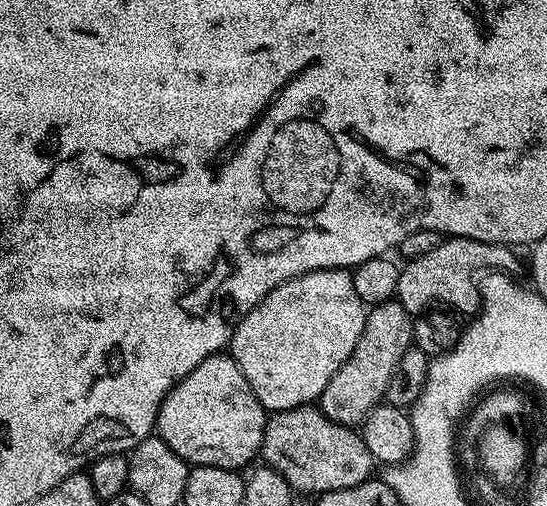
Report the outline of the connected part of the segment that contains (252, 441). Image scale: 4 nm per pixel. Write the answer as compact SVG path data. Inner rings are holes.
M221 352L215 353L197 367L193 367L193 371L189 371L189 375L185 375L185 379L178 381L167 392L167 397L161 403L159 413L155 417L155 428L157 436L182 461L186 461L188 466L208 465L209 467L243 471L252 464L250 461L254 457L260 456L268 420L268 410L263 408L257 395L253 395L253 387L249 387L249 379L245 379L245 375L241 375L241 367L237 367L237 363L230 355Z

